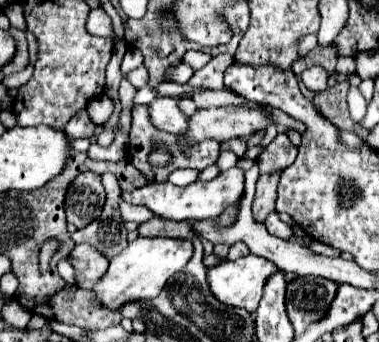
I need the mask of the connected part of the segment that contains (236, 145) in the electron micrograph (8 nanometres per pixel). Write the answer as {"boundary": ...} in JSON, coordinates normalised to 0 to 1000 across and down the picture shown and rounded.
{"boundary":[[[633,404],[609,406],[580,421],[580,444],[594,439],[615,442],[633,465],[644,459],[649,436],[652,418]]]}

